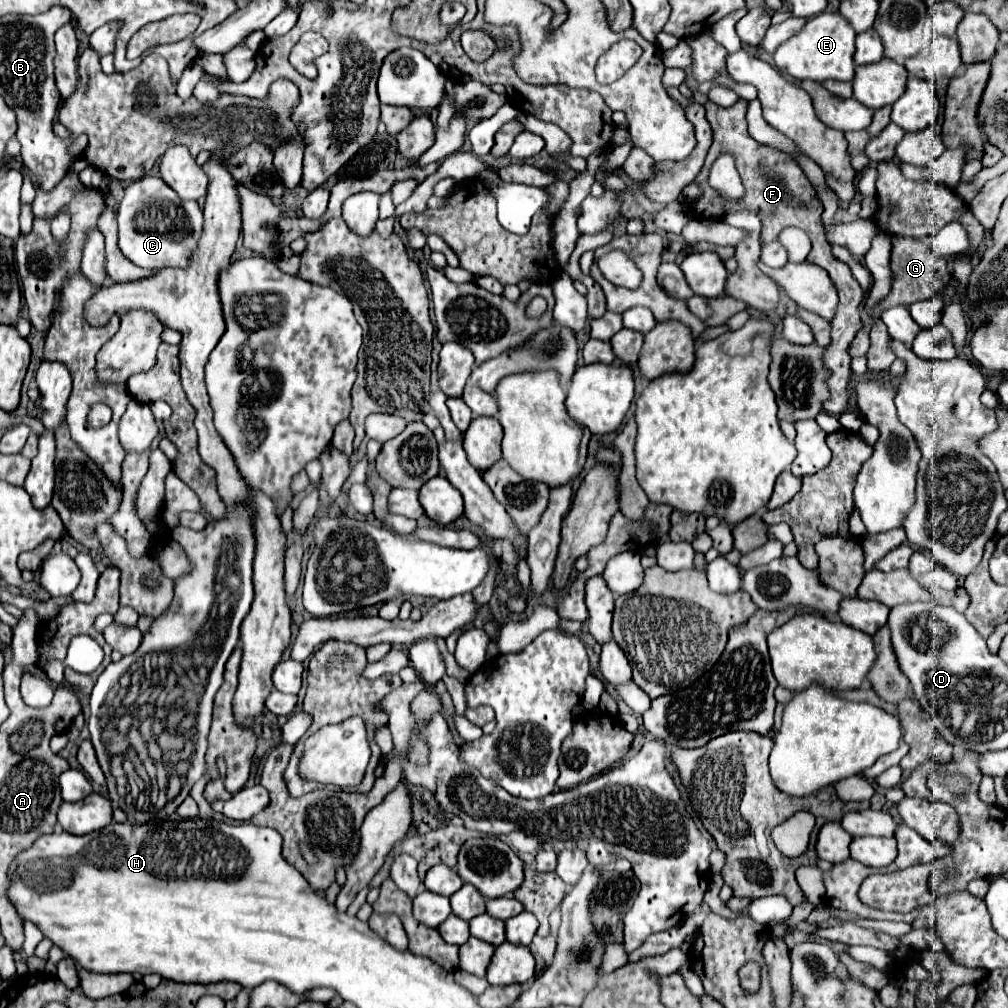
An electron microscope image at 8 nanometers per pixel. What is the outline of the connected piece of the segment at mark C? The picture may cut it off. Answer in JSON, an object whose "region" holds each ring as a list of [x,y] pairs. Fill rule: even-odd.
{"region":[[[145,175],[125,187],[119,213],[119,249],[139,267],[187,267],[203,229],[203,211],[197,201],[183,201],[161,179]]]}

